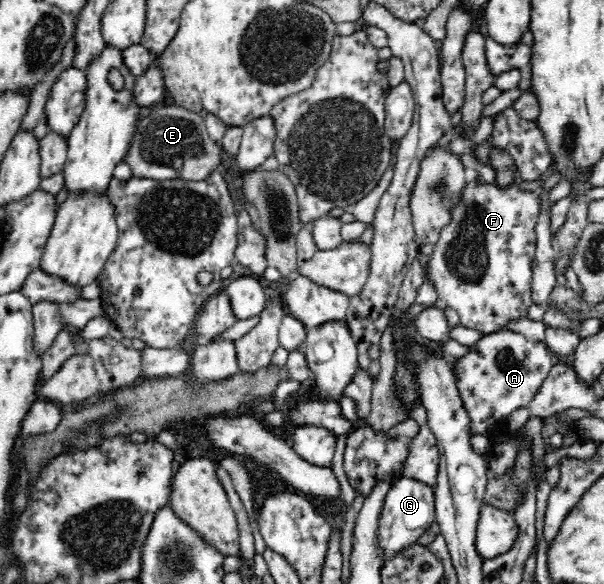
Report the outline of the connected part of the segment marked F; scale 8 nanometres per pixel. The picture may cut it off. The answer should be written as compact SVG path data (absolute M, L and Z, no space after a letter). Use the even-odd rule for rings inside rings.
M477 174L460 189L458 200L450 207L450 220L439 232L433 255L426 257L426 277L436 291L436 297L446 307L455 309L461 325L490 334L505 329L509 320L527 317L532 305L532 273L535 261L537 221L541 215L541 193L523 191L517 180L508 184L487 183Z

